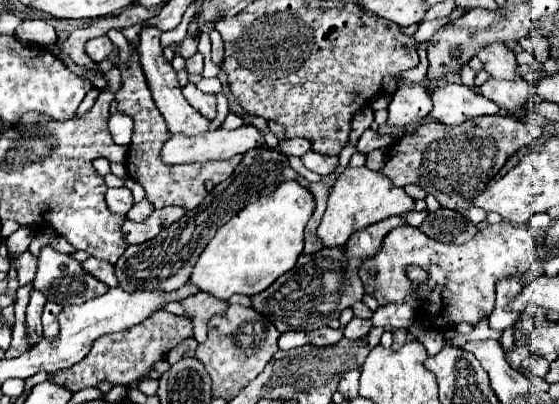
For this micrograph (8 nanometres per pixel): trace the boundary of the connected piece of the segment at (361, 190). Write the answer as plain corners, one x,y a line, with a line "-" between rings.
347,167
343,175
337,179
335,187
331,189
327,211
321,219
317,235
323,239
327,247
331,245
345,245
353,231
369,227
381,219
401,215
405,211
415,209
415,199
411,199
403,187
395,187
383,173
371,171
367,167

